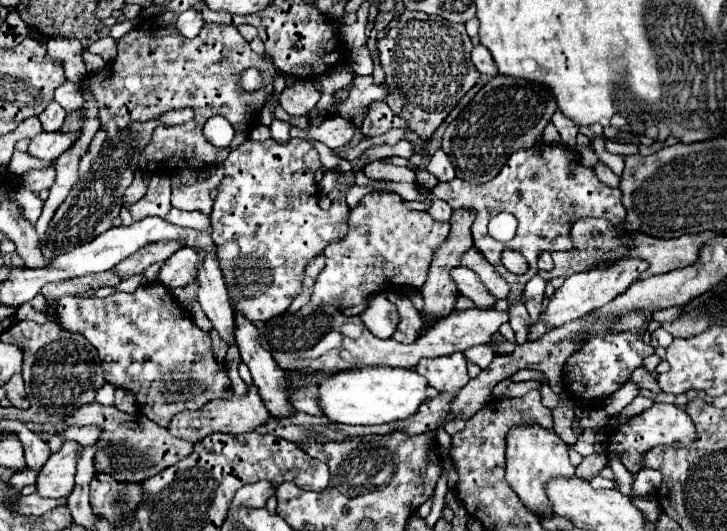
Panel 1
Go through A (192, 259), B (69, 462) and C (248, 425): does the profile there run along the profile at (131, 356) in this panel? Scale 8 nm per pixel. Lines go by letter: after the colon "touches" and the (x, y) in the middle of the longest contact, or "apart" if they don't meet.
A: touches (164, 285)
B: apart
C: touches (198, 408)

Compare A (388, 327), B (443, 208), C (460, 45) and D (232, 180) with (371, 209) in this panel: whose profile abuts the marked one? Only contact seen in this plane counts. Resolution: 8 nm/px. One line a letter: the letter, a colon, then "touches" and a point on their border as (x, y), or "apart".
A: touches (376, 292)
B: touches (435, 219)
C: apart
D: touches (344, 235)

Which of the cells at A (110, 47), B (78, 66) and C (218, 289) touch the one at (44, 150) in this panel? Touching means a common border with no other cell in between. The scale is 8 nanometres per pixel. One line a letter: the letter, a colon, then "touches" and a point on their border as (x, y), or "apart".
A: apart
B: apart
C: apart

